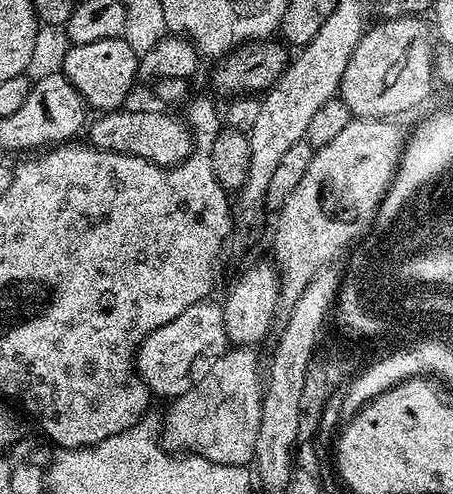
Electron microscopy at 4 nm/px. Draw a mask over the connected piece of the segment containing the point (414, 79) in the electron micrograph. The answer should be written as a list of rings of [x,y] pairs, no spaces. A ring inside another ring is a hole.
[[[421,16],[386,18],[378,21],[378,26],[370,25],[366,29],[351,54],[339,91],[340,99],[346,102],[353,118],[389,120],[425,98],[429,67],[434,64],[435,53],[435,34],[425,20]]]

